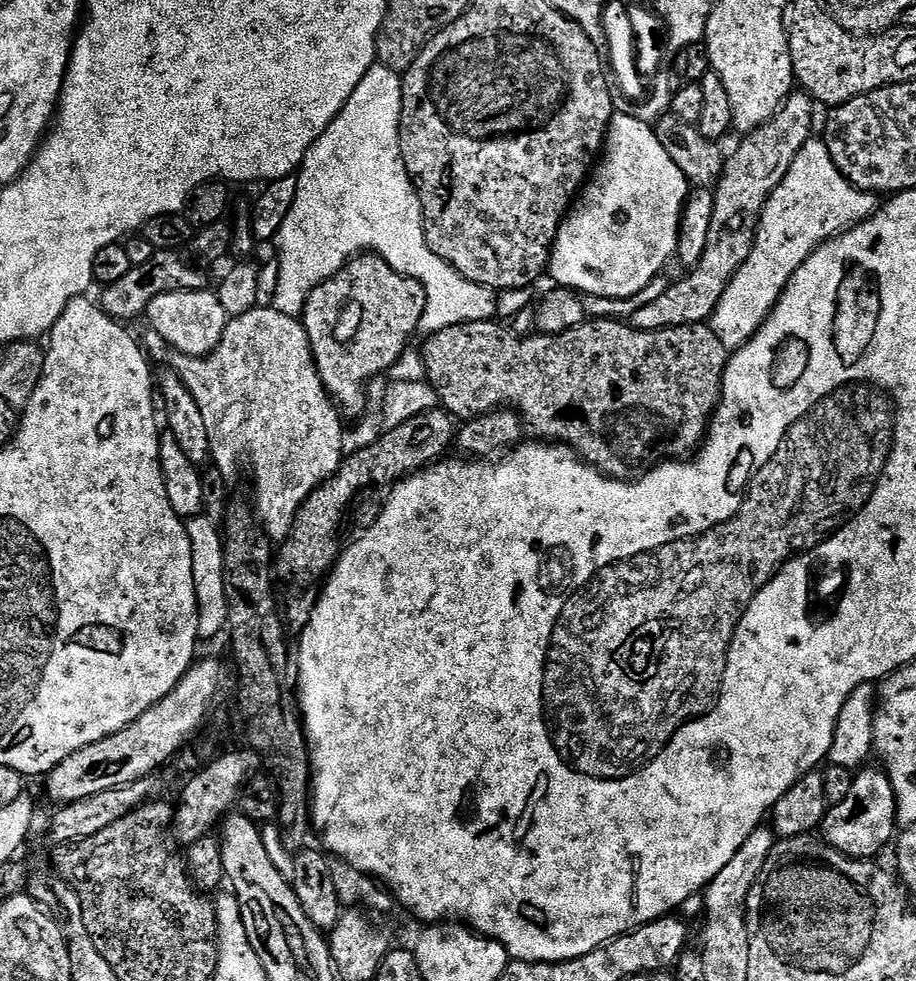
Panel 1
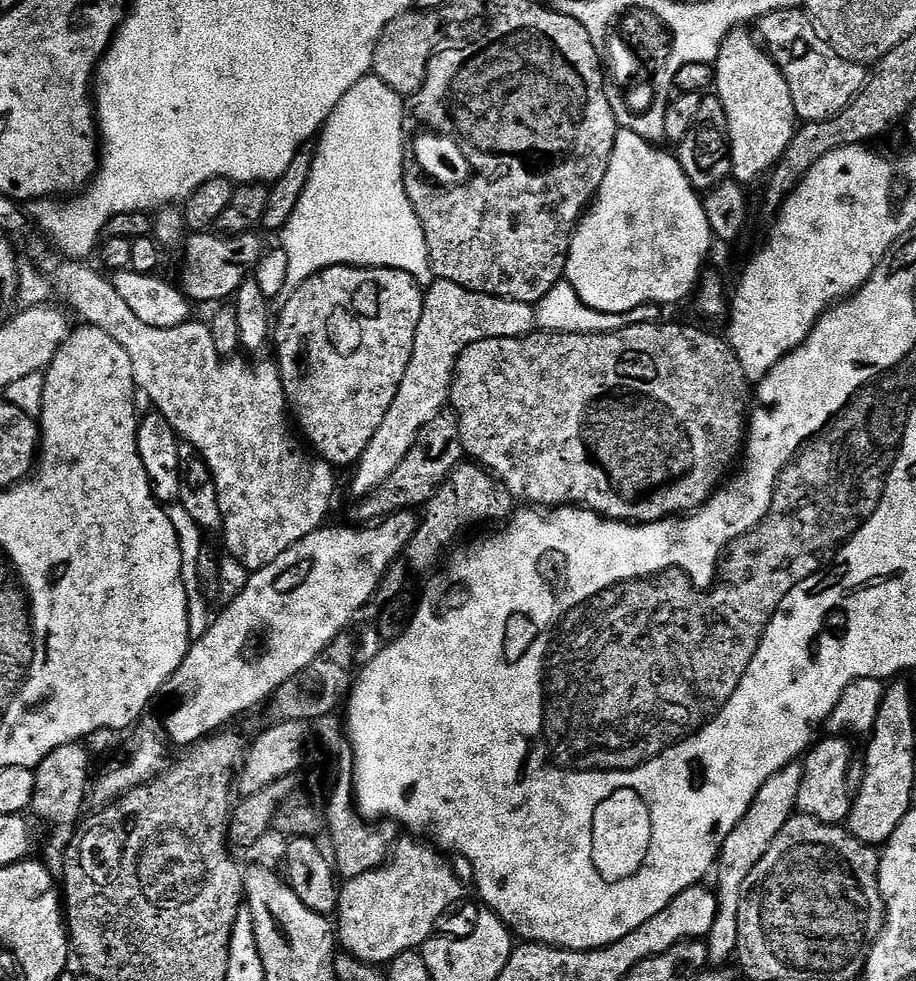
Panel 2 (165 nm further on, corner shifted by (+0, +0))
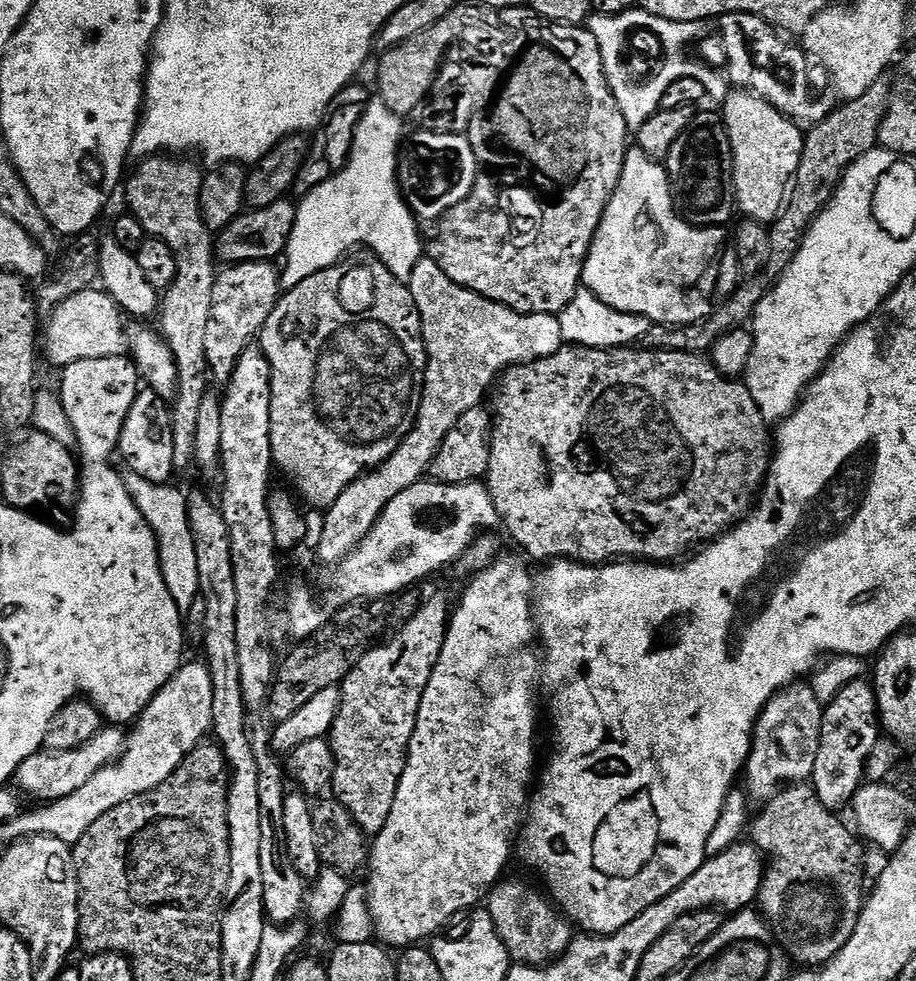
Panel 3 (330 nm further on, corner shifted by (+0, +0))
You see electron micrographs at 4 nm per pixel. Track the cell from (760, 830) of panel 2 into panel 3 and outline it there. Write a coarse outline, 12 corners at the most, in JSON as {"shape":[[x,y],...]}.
{"shape":[[807,683],[756,723],[744,790],[765,804],[811,779],[824,704]]}

